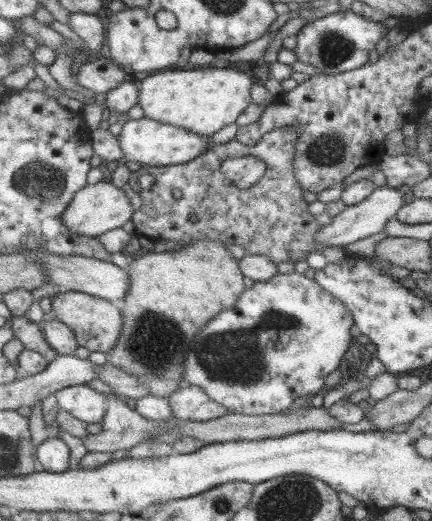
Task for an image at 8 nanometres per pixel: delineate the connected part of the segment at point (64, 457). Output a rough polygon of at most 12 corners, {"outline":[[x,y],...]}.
{"outline":[[53,437],[37,447],[45,471],[72,469],[72,453],[63,438]]}

